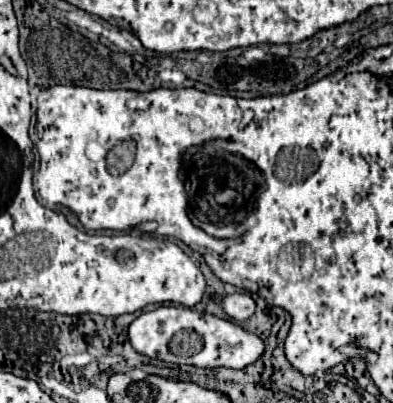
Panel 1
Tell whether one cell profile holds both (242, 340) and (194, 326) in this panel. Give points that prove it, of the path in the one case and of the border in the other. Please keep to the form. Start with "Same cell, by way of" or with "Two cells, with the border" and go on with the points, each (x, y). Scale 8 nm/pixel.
Same cell, by way of (219, 323)

